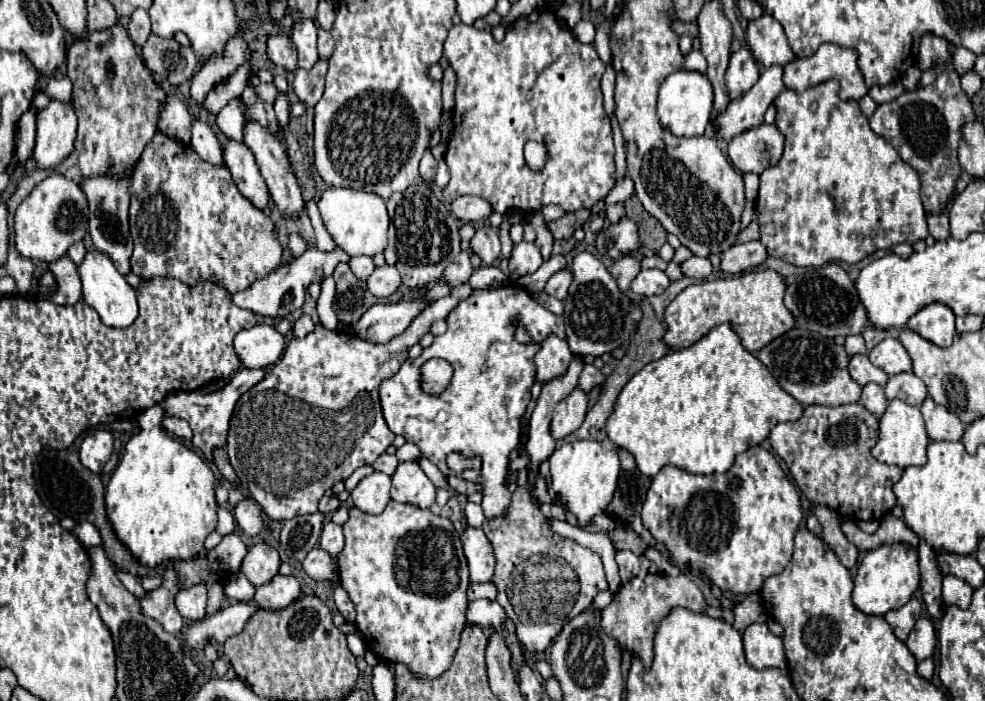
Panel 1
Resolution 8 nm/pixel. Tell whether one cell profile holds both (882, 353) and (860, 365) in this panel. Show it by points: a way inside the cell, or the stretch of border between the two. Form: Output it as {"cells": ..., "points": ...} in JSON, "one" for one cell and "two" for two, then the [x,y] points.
{"cells":"two","points":[[868,353],[869,360],[871,360],[871,362],[875,364],[875,366],[878,366],[879,368],[881,368],[881,370],[884,370],[889,376]]}

